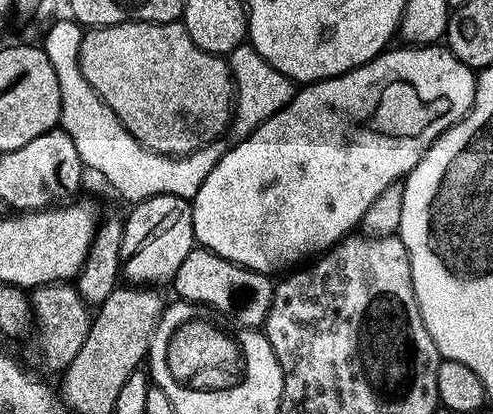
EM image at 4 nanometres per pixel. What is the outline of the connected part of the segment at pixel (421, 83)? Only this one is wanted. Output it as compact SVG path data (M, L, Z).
M445 44L412 45L402 49L387 48L373 57L368 63L350 69L335 77L323 81L311 81L303 84L280 112L272 115L263 125L256 127L250 134L241 138L230 150L223 152L218 158L216 167L208 171L208 179L200 187L200 191L192 198L194 210L194 240L201 248L210 249L218 257L228 259L246 269L255 269L258 273L274 275L277 269L289 270L297 266L301 257L309 253L321 255L334 248L343 237L351 236L362 225L362 217L375 203L376 197L390 184L401 182L420 163L420 159L432 147L437 137L449 134L470 111L472 94L476 88L476 77L471 68L453 54Z

